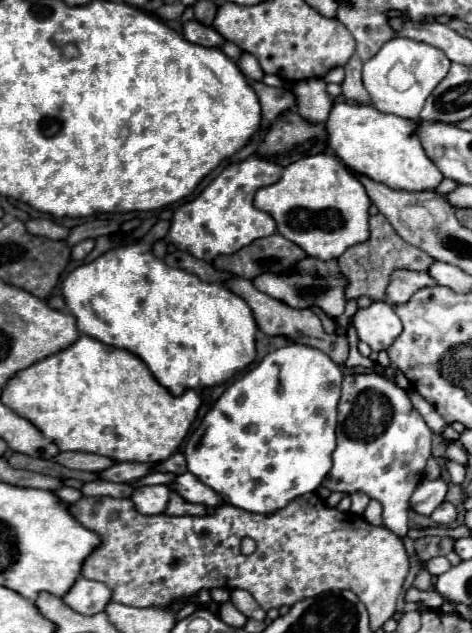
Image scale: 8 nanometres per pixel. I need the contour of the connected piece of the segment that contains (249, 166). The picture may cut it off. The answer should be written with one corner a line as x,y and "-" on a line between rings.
249,156
243,162
227,166
197,198
181,204
171,220
171,228
165,236
167,244
175,244
179,250
193,254
205,262
213,262
221,254
237,252
239,248
251,244
257,238
271,236
277,232
275,220
253,206
255,192
277,182
283,174
283,168

